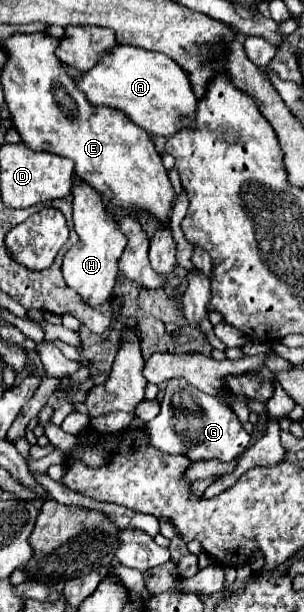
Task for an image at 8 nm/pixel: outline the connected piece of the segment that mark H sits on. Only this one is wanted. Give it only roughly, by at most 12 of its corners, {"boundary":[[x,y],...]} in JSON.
{"boundary":[[73,185],[79,241],[63,277],[89,305],[107,301],[127,245],[101,195]]}

